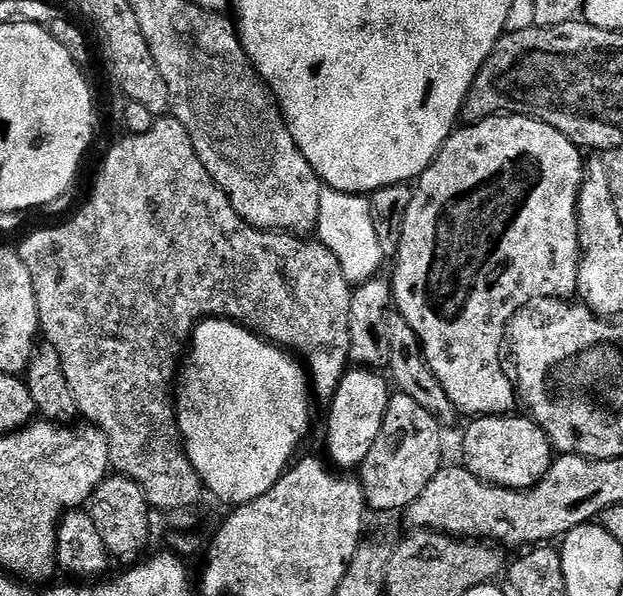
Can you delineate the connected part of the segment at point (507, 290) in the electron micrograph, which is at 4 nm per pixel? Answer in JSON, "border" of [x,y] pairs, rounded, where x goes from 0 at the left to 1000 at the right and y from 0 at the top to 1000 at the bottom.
{"border":[[[801,193],[778,196],[761,210],[730,215],[700,267],[677,289],[663,312],[661,341],[655,346],[655,361],[648,361],[648,388],[642,394],[642,414],[632,445],[632,512],[636,523],[648,532],[655,549],[661,549],[677,577],[677,594],[693,628],[700,629],[717,666],[730,680],[734,691],[754,693],[756,701],[804,700],[817,695],[828,680],[828,646],[820,628],[806,621],[809,612],[809,567],[822,534],[849,505],[875,498],[915,502],[928,490],[928,443],[934,433],[934,418],[928,413],[928,322],[937,295],[937,257],[912,233],[899,227],[892,213],[864,203],[859,196],[828,196]]]}

